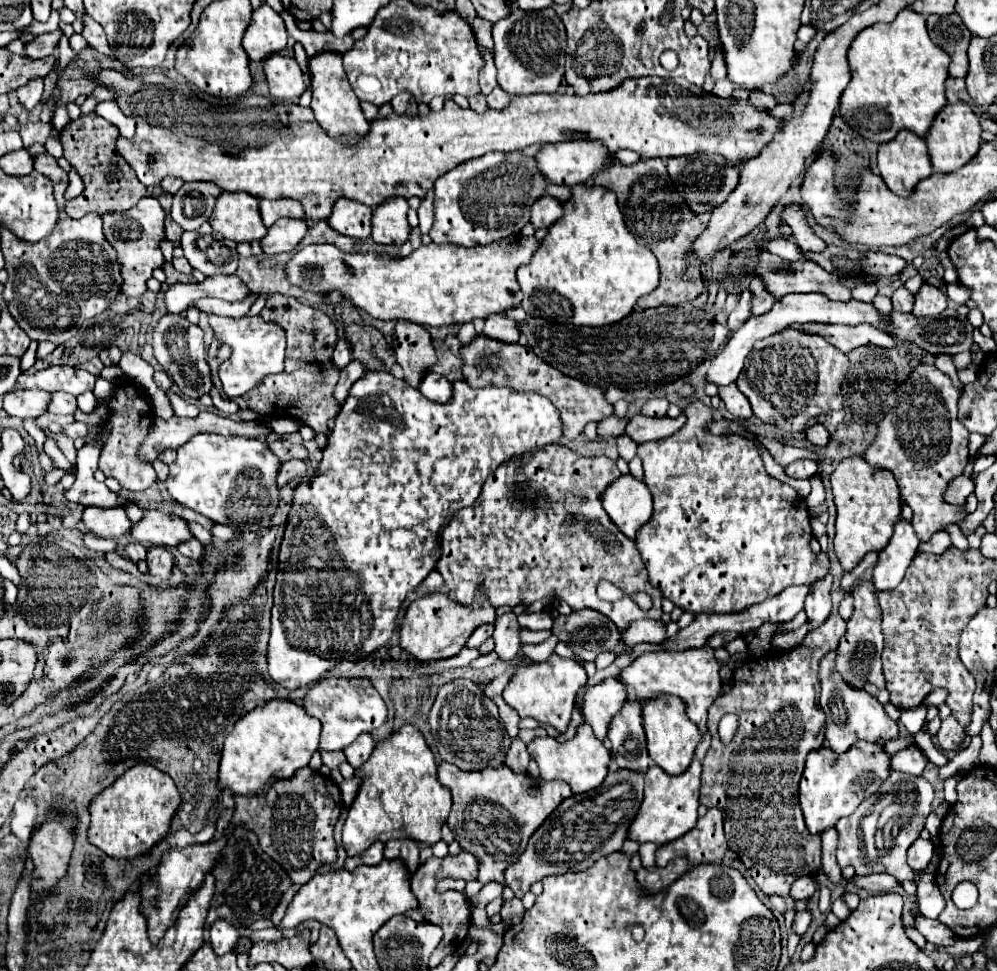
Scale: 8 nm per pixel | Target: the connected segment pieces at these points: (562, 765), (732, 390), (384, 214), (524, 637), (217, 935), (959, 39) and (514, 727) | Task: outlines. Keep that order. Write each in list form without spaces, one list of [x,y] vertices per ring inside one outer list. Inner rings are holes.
[[[585,722],[577,726],[575,736],[567,742],[557,742],[551,736],[535,736],[527,744],[527,752],[537,762],[543,780],[565,780],[571,786],[573,794],[583,794],[597,788],[607,776],[607,764],[611,756],[603,742],[599,742],[595,734],[591,734],[591,726],[587,726]]]
[[[727,384],[727,386],[719,386],[719,396],[721,400],[725,402],[727,410],[735,416],[735,418],[741,418],[741,420],[747,420],[753,416],[751,412],[751,406],[747,402],[747,398],[739,392],[739,388],[735,384]]]
[[[387,198],[373,212],[371,238],[377,244],[403,244],[409,238],[411,226],[407,222],[407,200]]]
[[[521,626],[520,640],[523,644],[540,644],[552,635],[551,630],[530,631]]]
[[[217,918],[213,922],[209,934],[211,934],[209,942],[211,942],[215,954],[227,954],[227,952],[231,952],[233,946],[235,946],[235,942],[237,942],[237,936],[239,936],[237,930],[231,924],[227,924],[225,920],[221,920],[221,918]]]
[[[931,14],[927,18],[927,30],[931,40],[951,56],[949,76],[965,78],[967,76],[967,46],[973,34],[967,30],[967,26],[963,26],[961,18],[957,14],[949,14],[949,16]]]
[[[497,694],[495,698],[493,698],[493,702],[499,706],[499,712],[501,712],[501,718],[503,718],[503,722],[505,722],[505,726],[507,726],[507,732],[509,732],[509,736],[511,738],[515,738],[517,736],[517,732],[519,732],[519,714],[511,708],[511,706],[507,706],[505,702],[503,702],[503,698],[501,698],[501,694]]]

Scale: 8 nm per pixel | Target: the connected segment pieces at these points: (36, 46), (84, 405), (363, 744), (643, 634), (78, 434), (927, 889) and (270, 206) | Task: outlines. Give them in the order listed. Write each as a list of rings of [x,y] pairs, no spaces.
[[[57,30],[57,32],[41,34],[41,36],[33,38],[31,42],[25,44],[25,52],[27,52],[27,56],[29,56],[29,58],[45,58],[45,56],[49,56],[49,54],[53,52],[53,46],[59,42],[61,34],[63,34],[63,32]]]
[[[85,392],[85,394],[77,396],[77,406],[79,406],[85,414],[91,414],[93,408],[95,408],[95,404],[97,404],[97,400],[95,400],[93,392]]]
[[[363,732],[363,734],[359,734],[359,738],[357,738],[355,742],[351,742],[351,746],[343,748],[343,752],[345,752],[345,756],[347,756],[347,762],[349,762],[353,768],[359,768],[359,766],[371,756],[373,746],[375,746],[375,742],[373,742],[371,734]]]
[[[639,620],[639,622],[633,622],[623,632],[623,642],[627,642],[629,646],[639,644],[639,642],[663,644],[665,640],[667,640],[667,632],[661,620]]]
[[[73,422],[73,424],[67,424],[65,428],[63,428],[63,434],[65,436],[69,436],[69,438],[85,438],[87,436],[87,424],[83,424],[83,422]]]
[[[921,872],[917,874],[917,904],[919,904],[919,912],[927,918],[939,918],[939,914],[945,908],[945,900],[939,894],[939,888],[935,886],[933,876],[921,876]]]
[[[259,198],[259,208],[261,208],[261,218],[265,222],[265,226],[273,226],[277,218],[289,216],[289,218],[305,218],[303,208],[299,206],[299,202],[291,200],[291,198],[277,198],[277,200],[267,200],[267,198]]]

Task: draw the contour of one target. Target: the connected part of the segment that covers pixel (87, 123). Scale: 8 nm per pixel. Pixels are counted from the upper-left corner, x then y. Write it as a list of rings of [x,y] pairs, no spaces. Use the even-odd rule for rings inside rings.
[[[95,112],[87,114],[87,116],[79,116],[77,120],[69,122],[63,130],[61,130],[61,144],[63,144],[63,156],[69,160],[69,164],[77,170],[77,174],[83,178],[85,190],[81,196],[71,198],[65,206],[65,212],[71,218],[83,218],[85,214],[93,212],[93,214],[105,214],[105,212],[123,212],[129,210],[131,206],[135,206],[135,202],[143,196],[153,196],[155,192],[151,192],[147,186],[141,186],[137,182],[137,178],[129,178],[129,172],[123,170],[125,162],[119,156],[117,148],[115,148],[115,140],[117,140],[117,128],[107,122],[105,118],[97,116]],[[115,174],[121,176],[123,180],[123,188],[125,192],[117,192],[117,182],[115,182]]]

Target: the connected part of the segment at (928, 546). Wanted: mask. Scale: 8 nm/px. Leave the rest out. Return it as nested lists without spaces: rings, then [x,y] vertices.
[[[941,530],[941,532],[935,532],[935,534],[931,536],[931,540],[921,542],[921,544],[919,544],[919,548],[917,548],[917,552],[933,552],[933,554],[943,554],[943,550],[947,550],[947,546],[949,546],[949,544],[951,544],[949,534],[947,534],[945,530]]]

